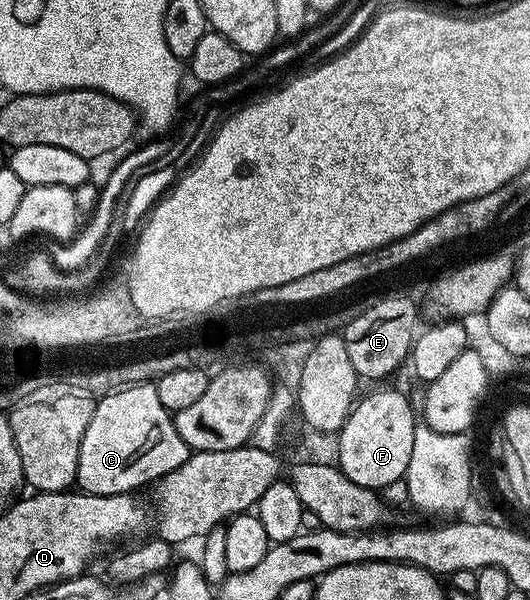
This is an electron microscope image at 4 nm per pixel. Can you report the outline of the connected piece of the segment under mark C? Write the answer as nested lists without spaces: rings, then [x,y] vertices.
[[[135,384],[98,398],[81,439],[77,485],[93,495],[135,493],[169,471],[177,471],[193,450],[177,435],[174,416],[157,399],[154,384]]]

